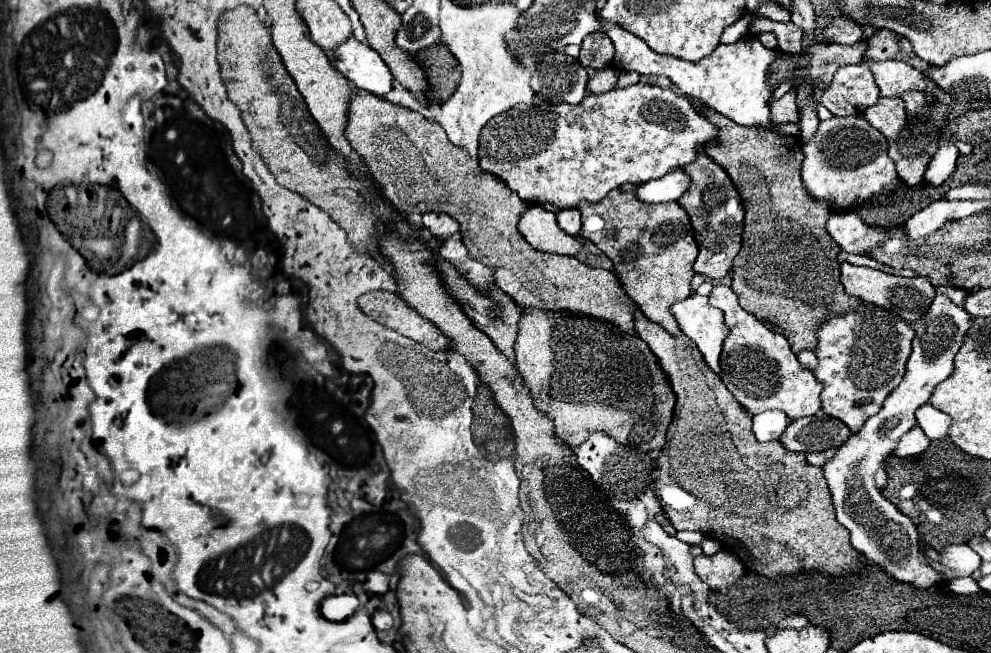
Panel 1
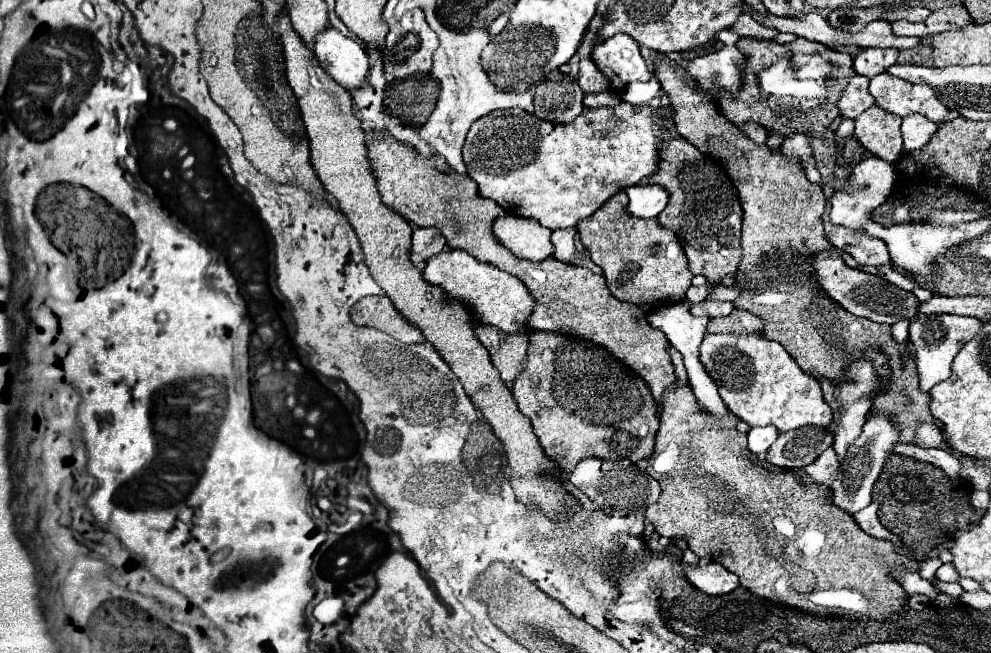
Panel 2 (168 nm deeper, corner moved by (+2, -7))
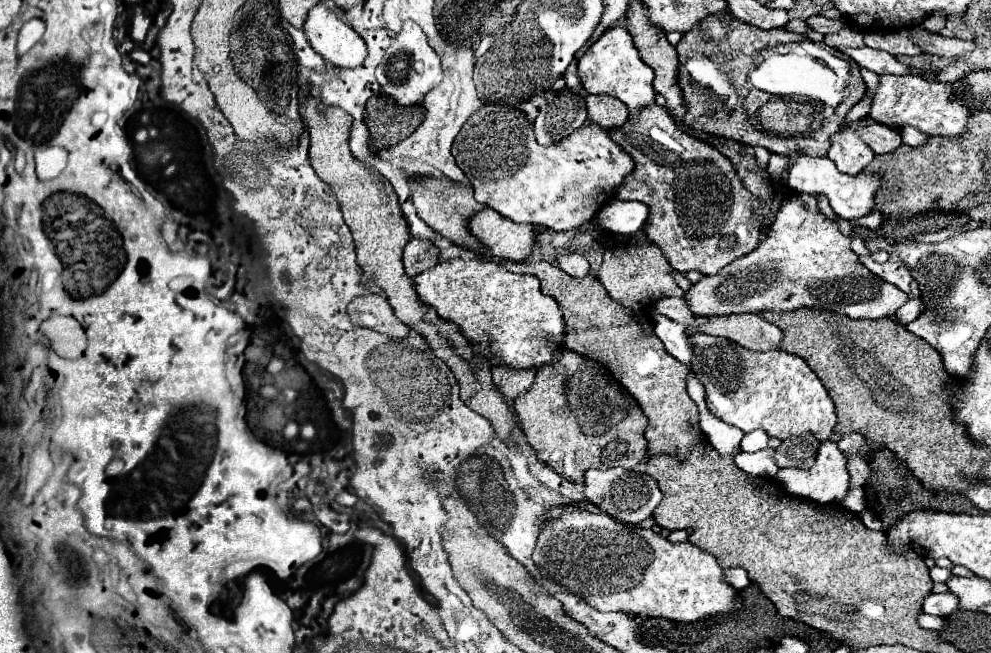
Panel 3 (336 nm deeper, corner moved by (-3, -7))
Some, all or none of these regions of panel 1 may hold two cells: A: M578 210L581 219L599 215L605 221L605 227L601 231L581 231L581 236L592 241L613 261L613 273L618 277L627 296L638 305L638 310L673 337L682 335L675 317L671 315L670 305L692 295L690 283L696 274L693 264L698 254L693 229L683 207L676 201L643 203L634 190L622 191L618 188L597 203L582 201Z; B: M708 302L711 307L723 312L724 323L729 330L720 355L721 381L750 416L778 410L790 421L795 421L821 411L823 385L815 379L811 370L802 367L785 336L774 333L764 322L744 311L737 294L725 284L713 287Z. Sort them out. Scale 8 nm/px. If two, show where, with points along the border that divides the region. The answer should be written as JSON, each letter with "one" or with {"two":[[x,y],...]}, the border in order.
{"A":"one","B":"one"}

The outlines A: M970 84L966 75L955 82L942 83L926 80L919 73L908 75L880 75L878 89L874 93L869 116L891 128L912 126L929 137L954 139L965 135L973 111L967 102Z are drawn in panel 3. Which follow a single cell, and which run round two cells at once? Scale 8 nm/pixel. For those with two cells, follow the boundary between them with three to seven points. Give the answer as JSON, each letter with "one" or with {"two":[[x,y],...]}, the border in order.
{"A":"one"}

